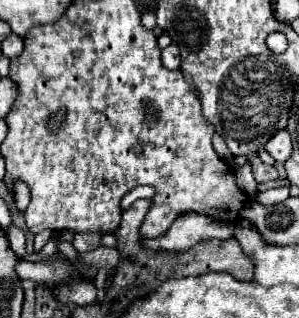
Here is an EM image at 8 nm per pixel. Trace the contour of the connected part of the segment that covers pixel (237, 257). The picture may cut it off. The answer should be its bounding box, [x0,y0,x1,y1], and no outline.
[107,199,253,299]

